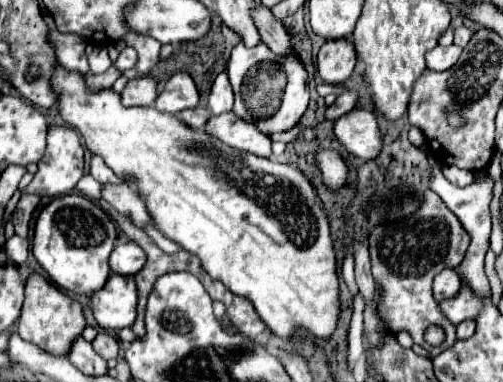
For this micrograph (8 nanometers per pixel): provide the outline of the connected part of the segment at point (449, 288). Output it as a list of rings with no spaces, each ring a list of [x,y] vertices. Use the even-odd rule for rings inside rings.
[[[444,269],[434,277],[434,285],[432,285],[432,293],[436,301],[448,299],[452,295],[456,295],[460,289],[460,277],[454,269]]]

